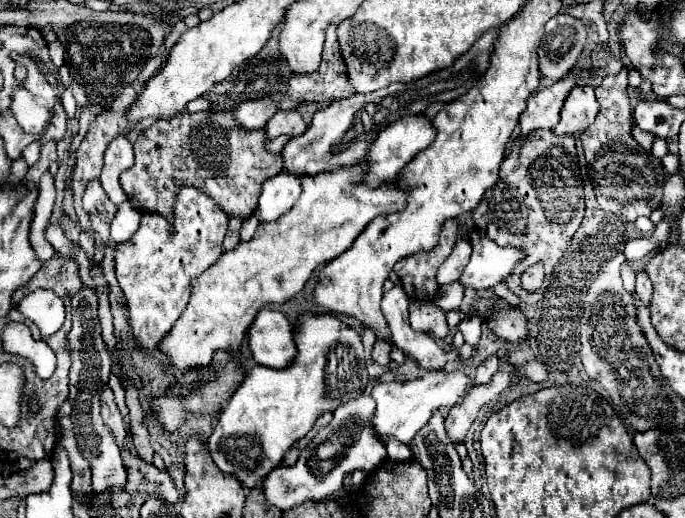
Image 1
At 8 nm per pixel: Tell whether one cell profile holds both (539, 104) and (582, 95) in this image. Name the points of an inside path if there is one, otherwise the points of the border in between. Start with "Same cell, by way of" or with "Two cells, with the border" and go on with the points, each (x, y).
Two cells, with the border (553, 131), (553, 128), (559, 123), (561, 108), (567, 96), (569, 96), (573, 88), (578, 86)

